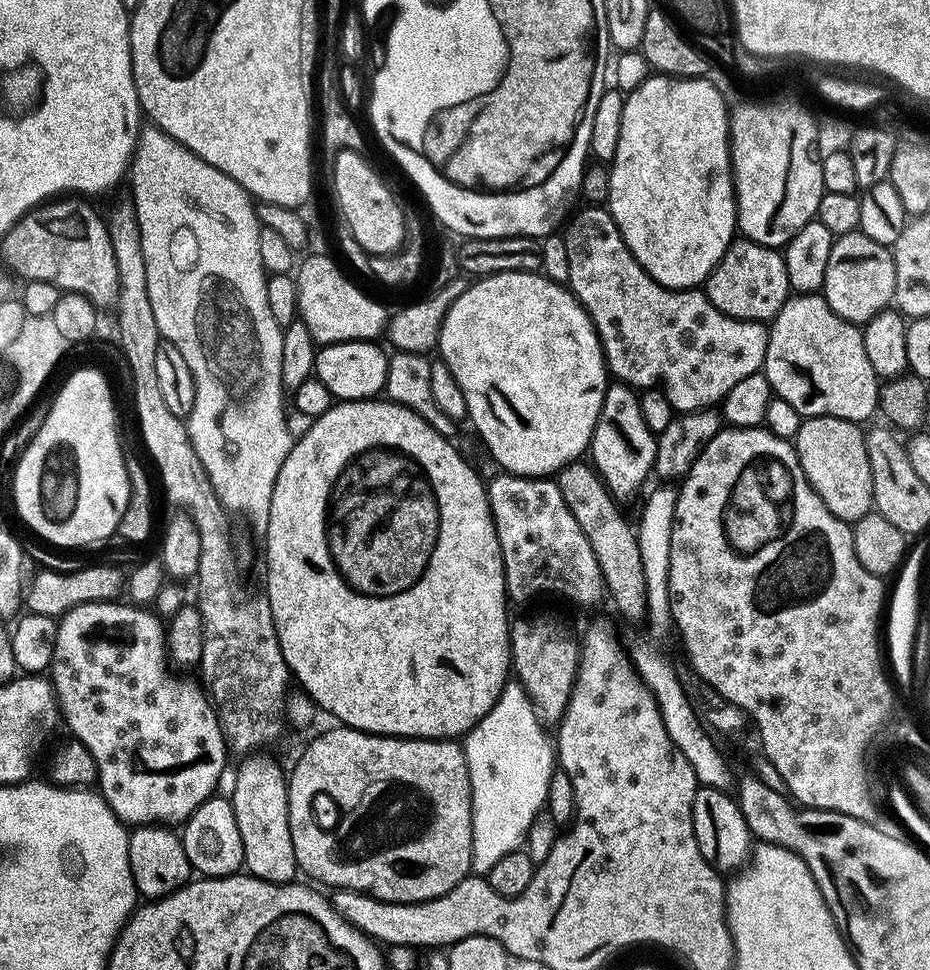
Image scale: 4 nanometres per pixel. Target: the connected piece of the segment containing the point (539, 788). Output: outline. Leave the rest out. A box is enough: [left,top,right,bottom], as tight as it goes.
[462,682,558,874]

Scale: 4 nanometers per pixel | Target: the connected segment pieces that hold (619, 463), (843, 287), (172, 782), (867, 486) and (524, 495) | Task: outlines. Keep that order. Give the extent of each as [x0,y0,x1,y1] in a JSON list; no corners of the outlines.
[[590,383,657,502],[822,230,896,324],[50,602,230,826],[794,416,874,522],[487,471,606,608]]

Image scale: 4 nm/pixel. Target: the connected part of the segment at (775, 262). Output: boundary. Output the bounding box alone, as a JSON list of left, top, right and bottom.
[706,238,790,321]

